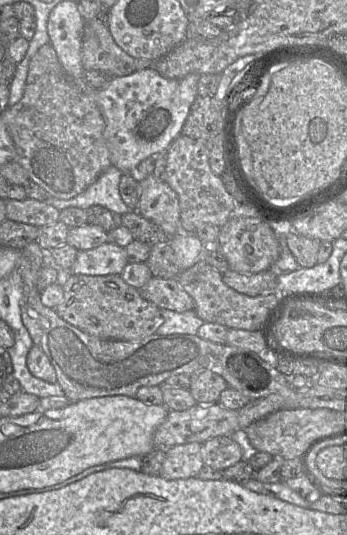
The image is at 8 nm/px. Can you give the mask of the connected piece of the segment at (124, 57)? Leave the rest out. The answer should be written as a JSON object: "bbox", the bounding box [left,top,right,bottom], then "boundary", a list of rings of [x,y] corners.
{"bbox":[82,18,152,77],"boundary":[[[97,18],[85,21],[82,35],[82,64],[85,71],[100,70],[112,77],[120,77],[150,68],[152,62],[134,58],[123,51],[102,21]]]}

